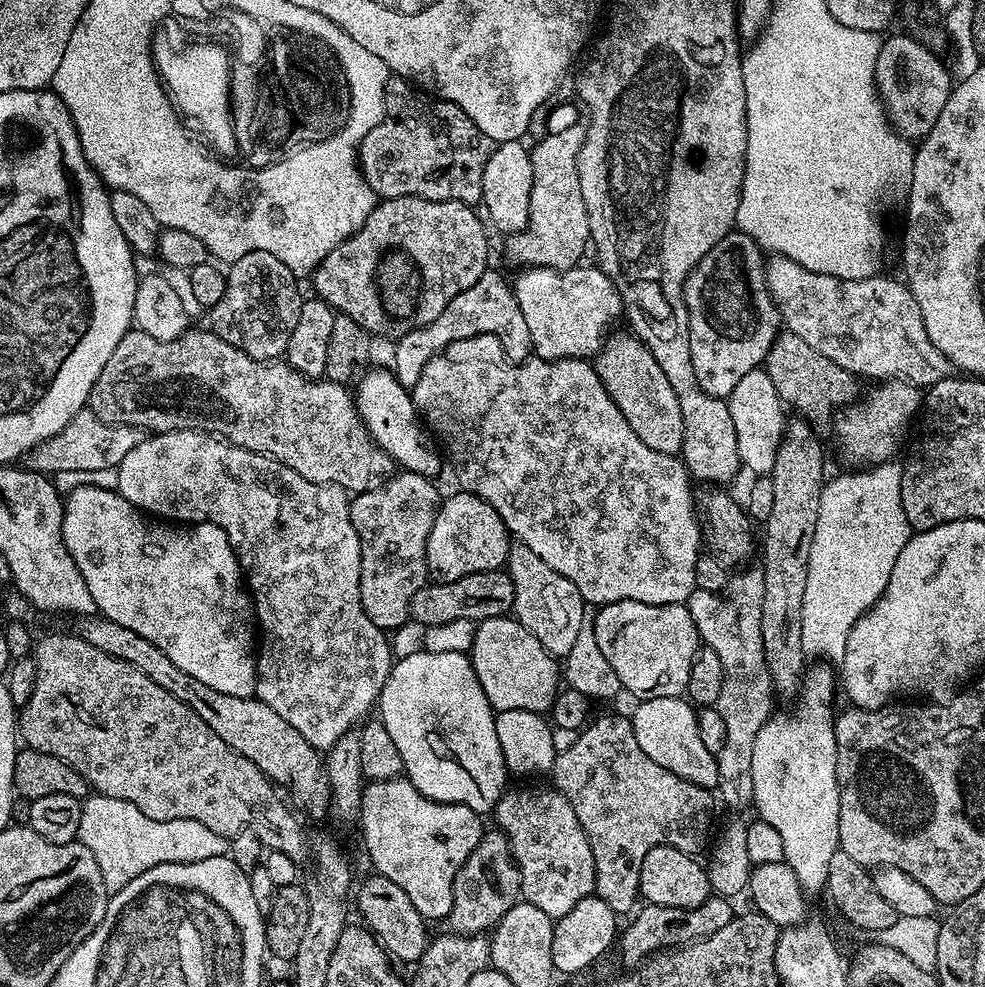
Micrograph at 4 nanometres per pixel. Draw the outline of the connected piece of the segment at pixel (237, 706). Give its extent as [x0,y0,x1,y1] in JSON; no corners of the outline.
[75,614,329,816]

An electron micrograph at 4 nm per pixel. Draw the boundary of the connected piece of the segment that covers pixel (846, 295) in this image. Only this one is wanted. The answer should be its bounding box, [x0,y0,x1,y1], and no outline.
[765,255,953,390]

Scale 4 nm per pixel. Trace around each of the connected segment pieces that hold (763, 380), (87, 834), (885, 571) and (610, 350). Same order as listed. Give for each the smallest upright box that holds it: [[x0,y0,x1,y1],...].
[[726,367,786,474],[76,794,229,894],[802,458,913,662],[594,330,683,456]]

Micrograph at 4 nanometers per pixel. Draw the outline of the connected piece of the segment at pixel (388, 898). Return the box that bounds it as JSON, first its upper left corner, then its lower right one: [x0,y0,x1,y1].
[357,874,430,964]

